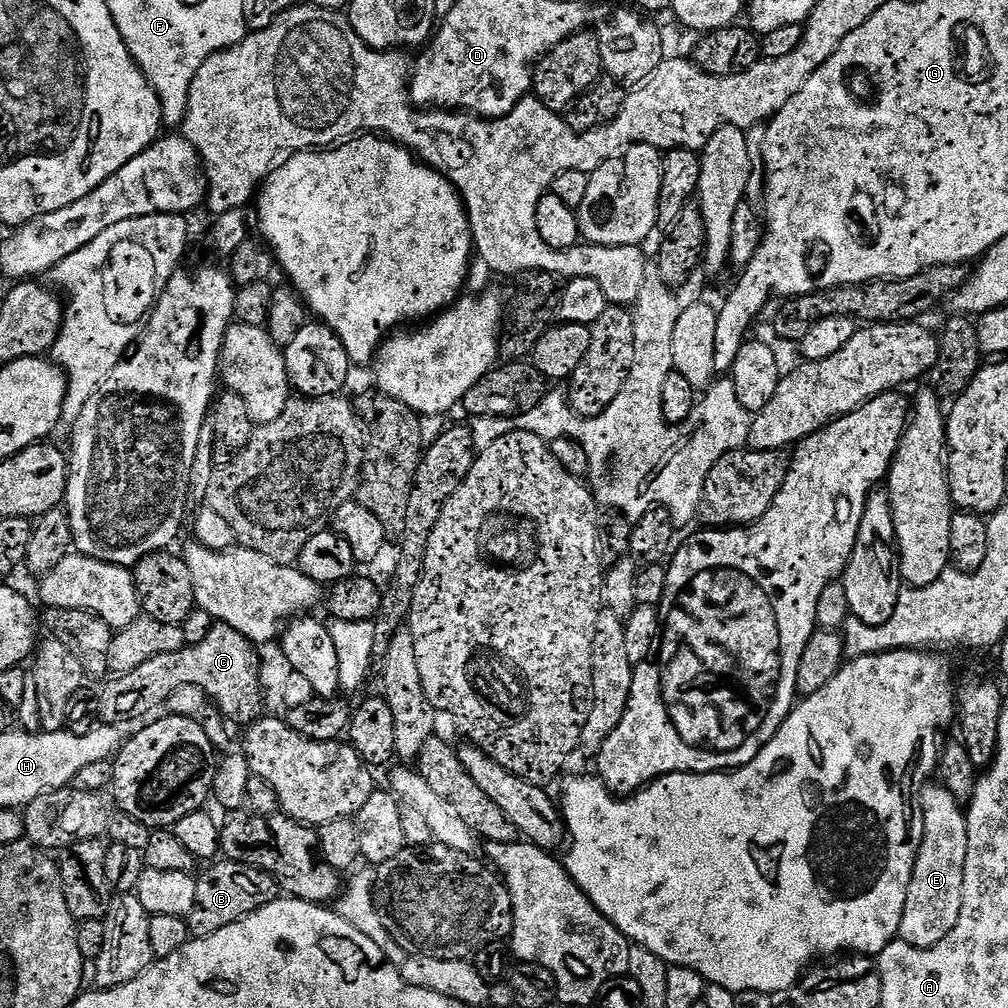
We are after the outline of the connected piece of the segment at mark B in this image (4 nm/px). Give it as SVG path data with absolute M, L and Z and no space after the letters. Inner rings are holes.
M227 858L217 859L209 863L204 873L199 873L196 881L198 898L187 922L191 928L191 935L199 938L209 936L250 914L254 914L262 906L274 902L281 895L282 889L275 876L266 870L243 864L237 860Z

